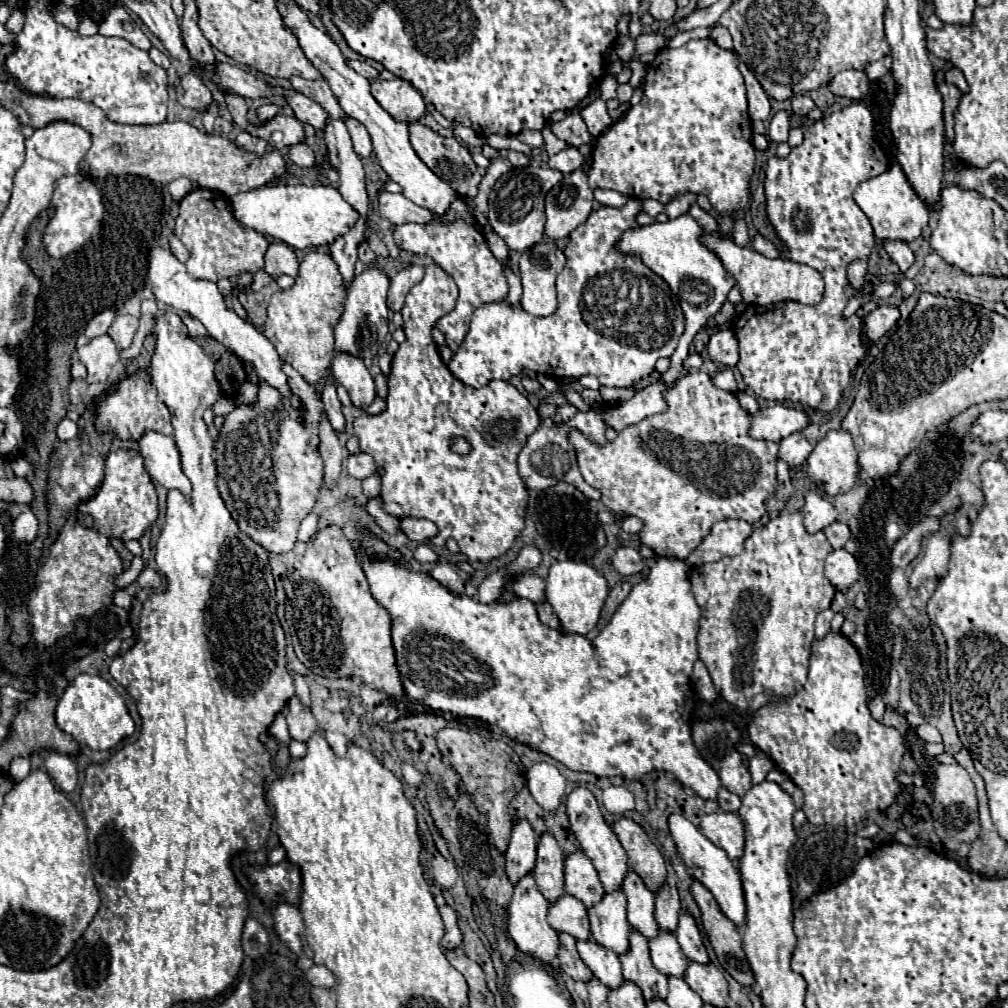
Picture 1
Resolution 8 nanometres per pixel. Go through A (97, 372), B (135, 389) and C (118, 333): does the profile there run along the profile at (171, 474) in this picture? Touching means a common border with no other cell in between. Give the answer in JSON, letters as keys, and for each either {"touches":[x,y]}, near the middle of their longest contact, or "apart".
{"A":"apart","B":{"touches":[156,430]},"C":"apart"}

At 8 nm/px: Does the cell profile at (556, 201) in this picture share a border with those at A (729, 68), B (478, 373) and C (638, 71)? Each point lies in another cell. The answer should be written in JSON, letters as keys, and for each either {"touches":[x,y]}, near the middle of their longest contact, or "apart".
{"A":{"touches":[587,180]},"B":{"touches":[583,222]},"C":"apart"}

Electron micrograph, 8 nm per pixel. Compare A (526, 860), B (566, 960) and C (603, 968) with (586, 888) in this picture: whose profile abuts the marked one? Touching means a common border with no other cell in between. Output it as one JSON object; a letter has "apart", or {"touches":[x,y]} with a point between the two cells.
{"A":"apart","B":"apart","C":"apart"}

